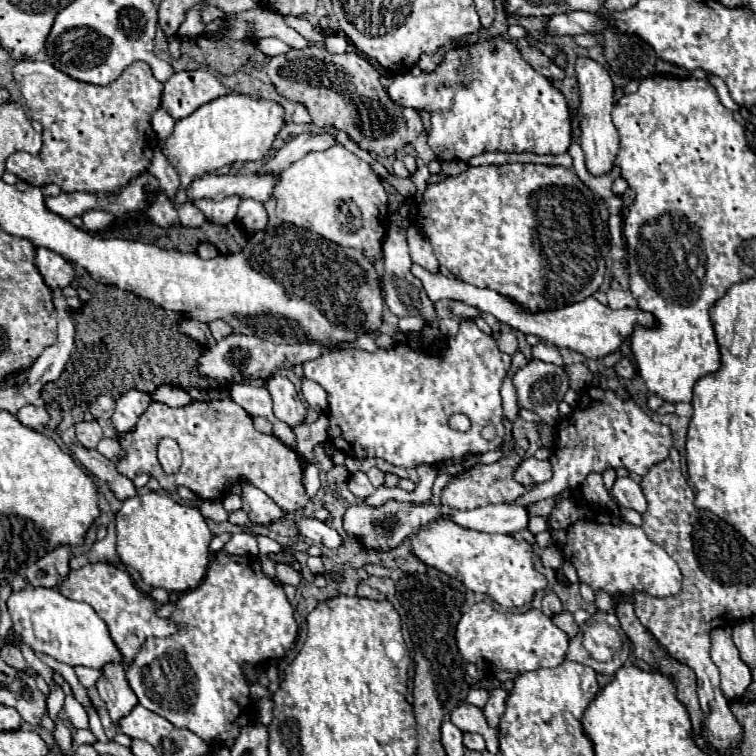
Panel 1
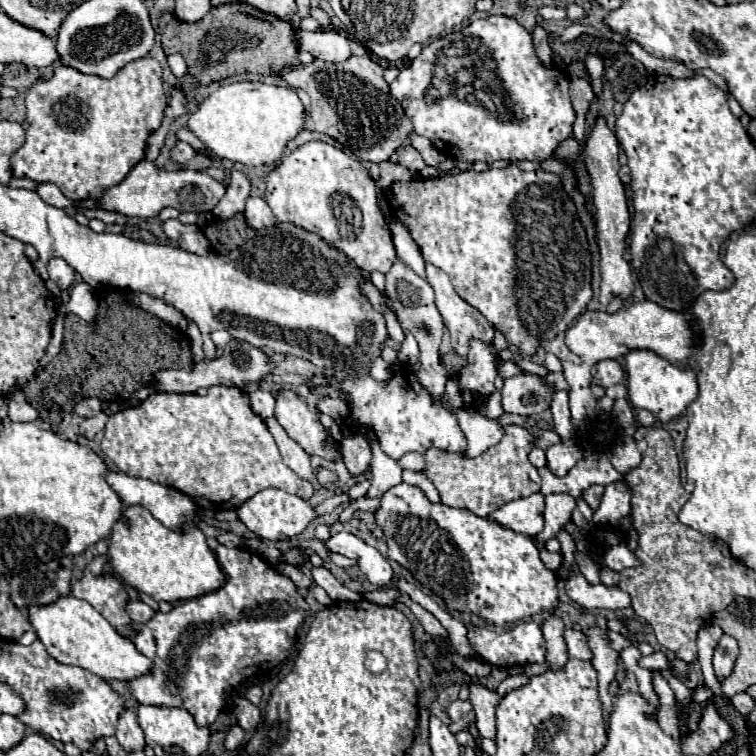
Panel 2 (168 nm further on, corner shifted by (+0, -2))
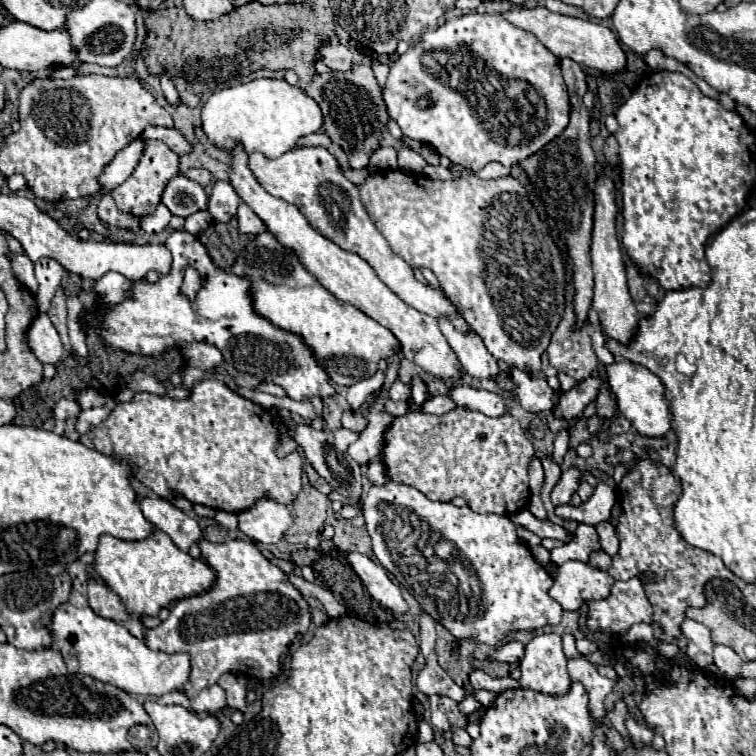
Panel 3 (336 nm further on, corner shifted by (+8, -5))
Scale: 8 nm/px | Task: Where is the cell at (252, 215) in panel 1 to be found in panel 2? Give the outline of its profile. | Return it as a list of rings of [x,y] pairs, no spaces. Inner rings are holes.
[[[248,197],[244,215],[246,215],[246,223],[254,229],[270,227],[270,225],[276,223],[274,215],[272,215],[272,209],[266,205],[266,201],[262,197]]]

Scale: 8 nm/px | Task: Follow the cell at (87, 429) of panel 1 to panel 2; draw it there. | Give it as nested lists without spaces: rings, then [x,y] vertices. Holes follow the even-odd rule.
[[[98,413],[98,415],[90,417],[90,419],[84,419],[80,423],[80,435],[84,435],[86,439],[94,439],[94,435],[104,429],[106,421],[108,421],[108,415],[106,413]]]

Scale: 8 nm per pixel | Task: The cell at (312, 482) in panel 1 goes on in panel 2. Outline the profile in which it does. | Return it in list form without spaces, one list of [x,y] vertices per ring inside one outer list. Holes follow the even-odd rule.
[[[264,489],[260,493],[256,493],[252,499],[248,499],[244,505],[240,505],[236,509],[238,519],[252,531],[256,533],[260,539],[268,539],[268,541],[284,541],[284,539],[292,539],[298,533],[302,533],[308,523],[312,519],[316,519],[316,511],[310,507],[308,501],[290,495],[282,489]]]

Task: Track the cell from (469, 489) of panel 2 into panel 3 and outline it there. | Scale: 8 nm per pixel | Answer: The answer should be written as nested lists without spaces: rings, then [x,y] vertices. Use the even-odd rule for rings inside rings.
[[[454,408],[448,414],[434,416],[426,412],[408,412],[404,416],[394,418],[392,426],[386,430],[384,442],[384,464],[390,480],[408,484],[420,490],[430,500],[448,502],[456,496],[464,498],[474,512],[480,514],[514,514],[528,506],[530,486],[528,486],[528,464],[534,458],[532,442],[526,438],[518,420],[510,414],[500,418],[488,418],[480,412],[472,412],[468,408]]]

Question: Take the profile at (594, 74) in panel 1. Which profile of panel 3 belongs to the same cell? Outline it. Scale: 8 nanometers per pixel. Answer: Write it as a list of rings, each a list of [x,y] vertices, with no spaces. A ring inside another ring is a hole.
[[[598,174],[594,186],[594,230],[592,230],[592,270],[594,270],[594,300],[592,306],[598,312],[598,320],[606,336],[626,344],[638,326],[638,310],[634,300],[628,294],[626,286],[626,270],[622,264],[622,248],[616,236],[616,200],[614,200],[614,184],[606,174]]]

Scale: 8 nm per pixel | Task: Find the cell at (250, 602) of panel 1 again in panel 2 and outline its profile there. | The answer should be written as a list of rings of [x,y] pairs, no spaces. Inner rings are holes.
[[[218,545],[216,559],[226,575],[226,583],[220,589],[200,595],[196,599],[188,599],[176,605],[170,613],[156,613],[148,623],[140,627],[140,631],[132,639],[138,651],[154,661],[152,673],[130,681],[134,697],[142,705],[182,707],[192,713],[194,721],[200,727],[208,727],[216,721],[218,713],[226,705],[226,693],[236,689],[244,681],[244,677],[259,672],[259,668],[261,674],[267,676],[270,665],[273,668],[287,660],[290,647],[296,639],[296,631],[310,611],[308,603],[298,593],[298,587],[292,583],[292,579],[278,573],[256,553],[240,547]]]

